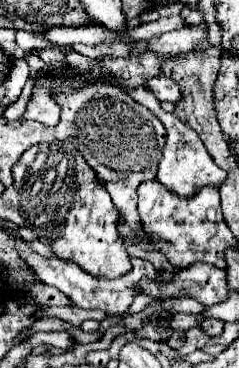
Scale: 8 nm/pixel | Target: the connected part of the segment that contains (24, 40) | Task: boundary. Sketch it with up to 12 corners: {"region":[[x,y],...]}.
{"region":[[17,29],[21,49],[55,47],[49,39]]}

